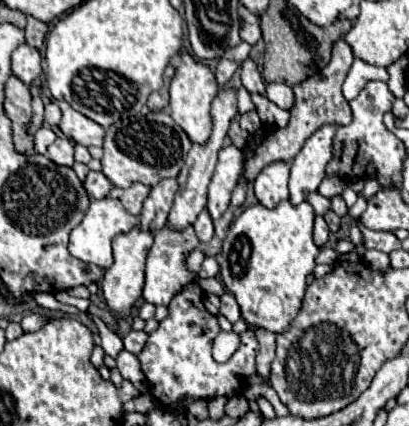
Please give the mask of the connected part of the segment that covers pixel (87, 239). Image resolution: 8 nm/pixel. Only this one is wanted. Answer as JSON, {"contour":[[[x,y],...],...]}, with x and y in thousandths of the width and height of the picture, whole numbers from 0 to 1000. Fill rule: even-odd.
{"contour":[[[257,462],[257,467],[242,467],[242,472],[222,472],[203,519],[174,542],[169,594],[178,603],[198,608],[198,613],[242,622],[247,631],[267,631],[276,622],[276,599],[271,599],[271,566],[276,566],[276,556],[291,552],[291,547],[315,547],[330,528],[340,528],[340,509],[311,500],[291,467]]]}

